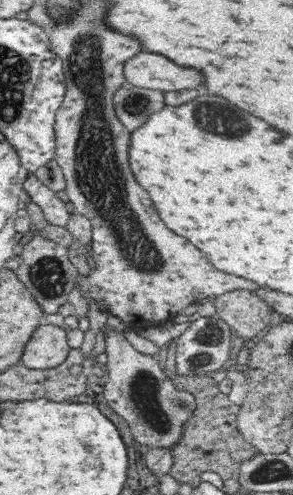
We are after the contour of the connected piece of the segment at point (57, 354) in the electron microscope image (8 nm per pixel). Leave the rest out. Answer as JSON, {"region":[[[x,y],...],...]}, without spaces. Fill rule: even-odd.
{"region":[[[40,325],[28,340],[22,364],[33,370],[48,370],[60,366],[68,356],[67,332],[58,326]]]}

